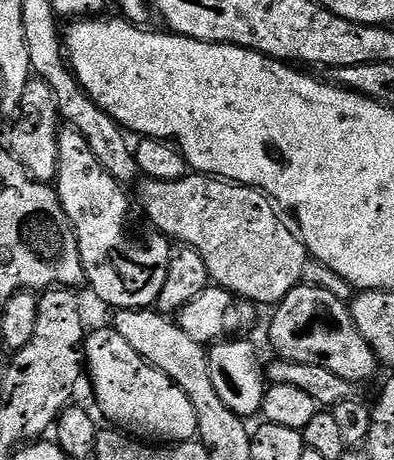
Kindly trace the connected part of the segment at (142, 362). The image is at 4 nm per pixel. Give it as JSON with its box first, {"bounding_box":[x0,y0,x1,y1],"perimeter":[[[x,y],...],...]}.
{"bounding_box":[83,327,197,443],"perimeter":[[[114,327],[95,329],[86,334],[83,346],[85,369],[91,373],[91,389],[99,409],[112,421],[116,430],[147,443],[178,443],[194,441],[197,437],[197,411],[189,403],[189,395],[177,387],[157,367],[153,367]]]}

